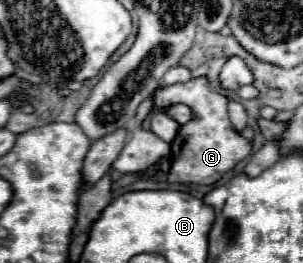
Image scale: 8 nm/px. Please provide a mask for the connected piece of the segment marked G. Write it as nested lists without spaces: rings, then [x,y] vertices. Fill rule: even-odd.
[[[207,76],[191,78],[183,84],[171,84],[157,88],[153,92],[153,104],[169,106],[169,104],[185,104],[191,108],[193,118],[183,124],[171,142],[171,166],[167,172],[159,170],[151,176],[157,182],[181,182],[181,184],[215,184],[219,182],[229,170],[233,170],[243,158],[251,154],[251,142],[243,138],[229,122],[227,104],[229,98],[221,92],[211,88]]]

